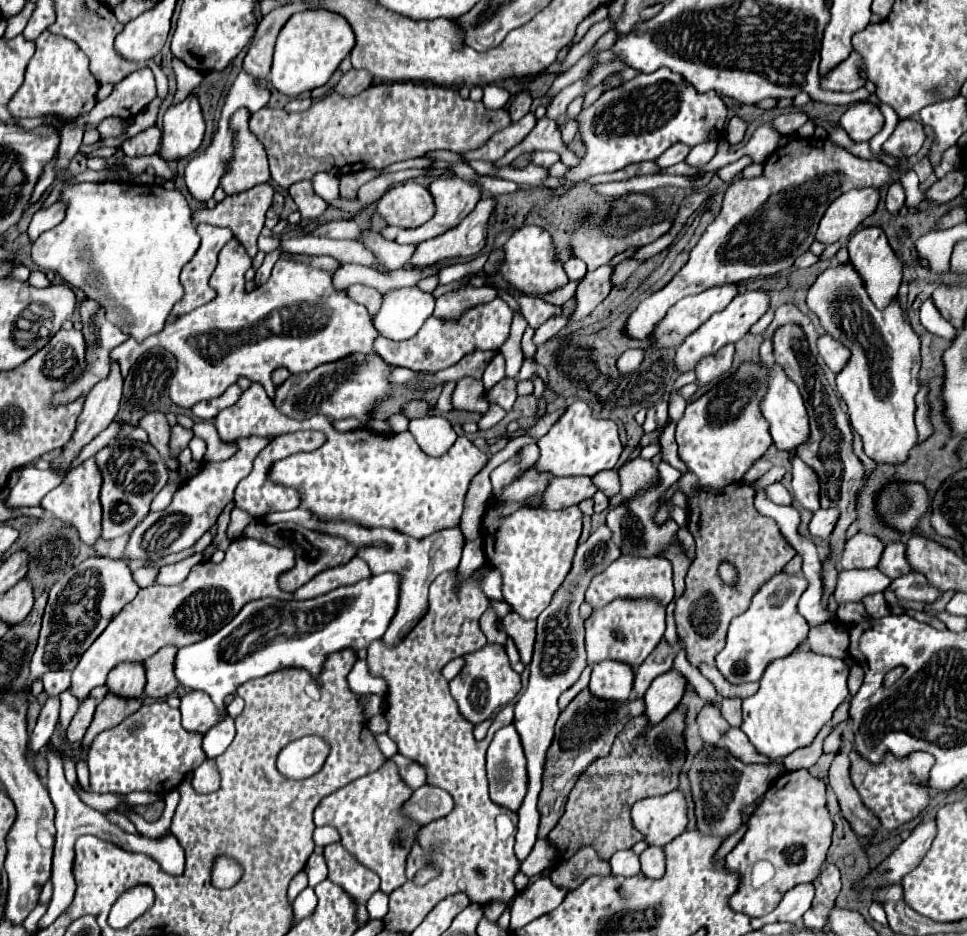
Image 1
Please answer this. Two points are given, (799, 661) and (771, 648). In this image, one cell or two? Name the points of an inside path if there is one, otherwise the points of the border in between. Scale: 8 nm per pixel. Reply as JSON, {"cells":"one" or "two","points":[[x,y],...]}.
{"cells":"two","points":[[759,682],[769,663],[772,663],[775,659],[785,658],[787,657],[787,655],[791,655],[791,653],[794,653],[798,649]]}

